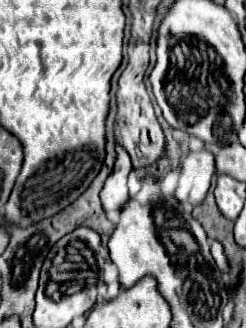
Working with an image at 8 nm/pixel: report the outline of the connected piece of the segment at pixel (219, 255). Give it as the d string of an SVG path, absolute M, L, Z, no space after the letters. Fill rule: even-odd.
M212 241L212 257L214 257L214 261L216 261L216 265L222 269L222 271L230 271L230 263L228 263L228 255L226 255L226 251L224 251L224 247L222 247L222 243L220 241Z

